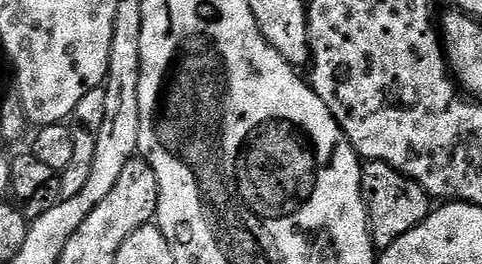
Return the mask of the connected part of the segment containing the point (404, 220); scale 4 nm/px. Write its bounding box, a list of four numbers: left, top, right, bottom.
[360,159,432,248]

